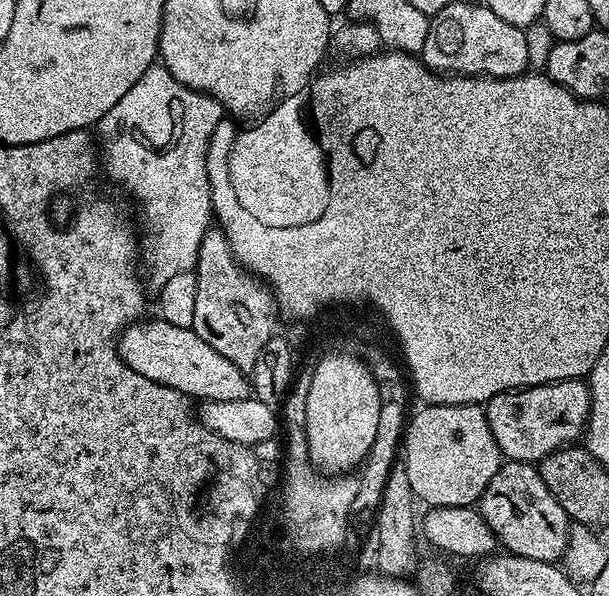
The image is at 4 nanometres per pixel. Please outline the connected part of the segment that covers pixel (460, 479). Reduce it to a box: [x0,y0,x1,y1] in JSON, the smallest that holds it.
[401,403,501,508]

